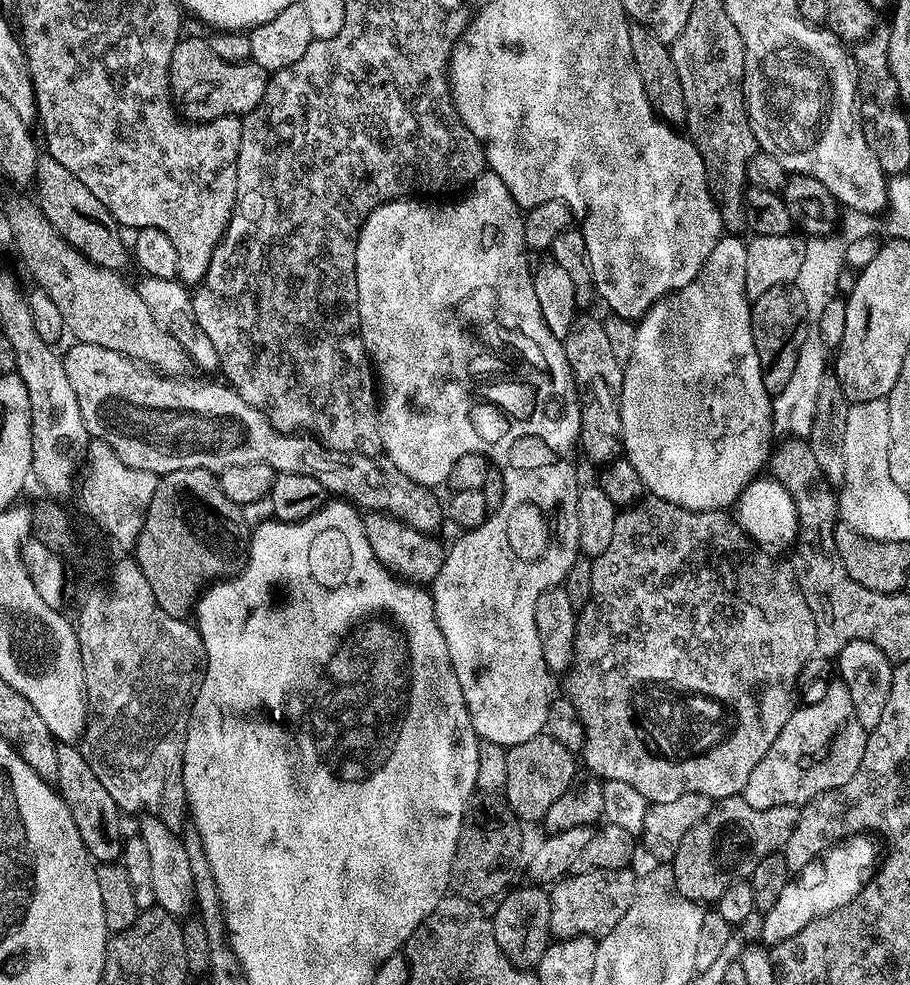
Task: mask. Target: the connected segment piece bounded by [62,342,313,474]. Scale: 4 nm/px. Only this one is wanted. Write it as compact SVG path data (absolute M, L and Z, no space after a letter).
M79 342L73 343L73 348L69 350L68 353L64 354L62 356L62 359L64 361L64 369L66 370L66 376L70 378L70 384L74 386L74 392L78 394L78 404L80 406L80 409L82 410L82 418L86 422L86 426L88 427L88 434L89 437L95 438L97 441L109 444L110 447L113 448L114 451L116 451L116 456L123 461L124 464L128 465L130 468L137 468L140 472L146 472L149 474L157 474L156 472L160 472L159 474L167 474L169 472L173 472L174 470L182 470L183 468L206 468L209 470L223 470L228 467L232 466L247 466L250 463L258 463L258 462L264 462L268 463L275 469L277 473L282 472L295 472L297 469L302 472L311 473L313 471L312 469L312 460L310 457L308 457L308 444L306 441L304 441L304 438L297 439L295 435L281 432L280 429L273 426L272 421L268 419L267 415L265 413L261 412L260 409L255 408L254 406L250 406L247 404L247 402L244 401L240 395L236 393L236 389L231 386L225 386L223 383L220 384L203 384L200 380L188 380L192 378L181 378L179 376L166 376L163 375L137 361L131 360L128 356L123 356L122 354L118 354L114 350L106 350L106 346L94 346L93 344L82 344Z

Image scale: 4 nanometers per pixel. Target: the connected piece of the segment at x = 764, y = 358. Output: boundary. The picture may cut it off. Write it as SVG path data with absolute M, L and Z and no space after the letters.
M795 283L770 286L762 295L753 299L752 333L754 350L758 352L758 362L762 366L762 382L770 394L781 392L794 372L798 354L802 347L800 335L804 332L804 322L809 319L806 304Z

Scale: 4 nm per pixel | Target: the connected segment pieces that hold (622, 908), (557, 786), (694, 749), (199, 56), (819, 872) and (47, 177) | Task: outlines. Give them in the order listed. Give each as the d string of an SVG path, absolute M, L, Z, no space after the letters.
M628 868L576 870L557 879L551 885L548 898L550 902L549 933L561 940L568 940L572 936L599 938L610 934L610 930L614 930L618 922L622 922L622 916L626 914L626 910L630 910L630 902L636 892L637 879L637 873L632 873L632 870Z
M541 734L526 742L518 742L506 751L506 802L521 821L543 821L544 815L566 794L568 787L577 779L577 757L562 742L554 737Z
M654 495L641 498L635 504L617 511L610 546L606 546L606 550L592 560L588 599L583 601L576 617L576 638L570 645L572 669L568 672L563 691L574 710L578 710L578 718L582 718L582 760L588 763L592 771L589 773L630 782L638 794L654 804L663 800L674 802L674 798L687 792L701 792L703 796L716 800L741 795L754 766L758 766L794 711L792 691L796 688L796 679L801 679L804 665L817 651L818 637L812 611L797 588L795 579L787 571L784 573L767 556L769 553L755 539L752 541L743 532L745 529L735 519L732 521L728 514L724 510L695 512L693 508L683 508L669 500L659 500Z
M177 39L170 58L168 86L170 96L192 122L216 120L220 116L243 117L262 102L268 89L269 73L251 62L231 64L214 54L211 43L205 40Z
M852 834L833 843L819 857L818 863L813 862L799 869L794 878L789 879L786 890L782 890L782 898L778 898L778 902L769 912L763 913L764 925L760 928L760 936L765 941L761 941L768 946L781 944L786 938L798 934L802 926L814 917L826 916L857 899L864 885L872 879L877 864L876 844L867 840L864 834Z
M47 154L37 155L35 184L40 191L38 206L58 234L66 238L66 242L73 244L87 260L102 268L123 269L123 264L130 260L130 252L124 249L120 241L120 232L116 229L117 217L105 204L98 202L98 198L94 198L94 194L90 194L90 190L86 190L82 182L78 182L78 178L74 178L74 174L70 174L70 170L58 162L58 158Z

